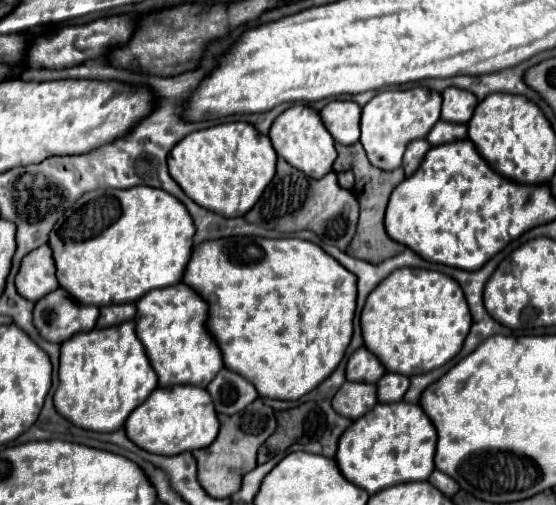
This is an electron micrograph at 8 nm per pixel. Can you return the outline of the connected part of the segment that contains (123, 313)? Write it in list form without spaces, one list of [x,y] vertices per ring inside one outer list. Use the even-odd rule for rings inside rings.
[[[123,303],[123,305],[107,305],[101,307],[101,315],[97,319],[97,329],[105,329],[109,325],[121,325],[125,321],[131,321],[135,317],[135,305]]]

